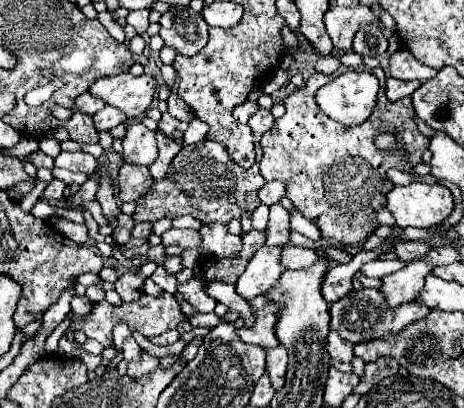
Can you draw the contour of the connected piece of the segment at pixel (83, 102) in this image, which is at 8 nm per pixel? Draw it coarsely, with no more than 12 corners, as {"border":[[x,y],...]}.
{"border":[[89,92],[75,100],[75,108],[85,114],[95,114],[107,104],[93,98]]}

